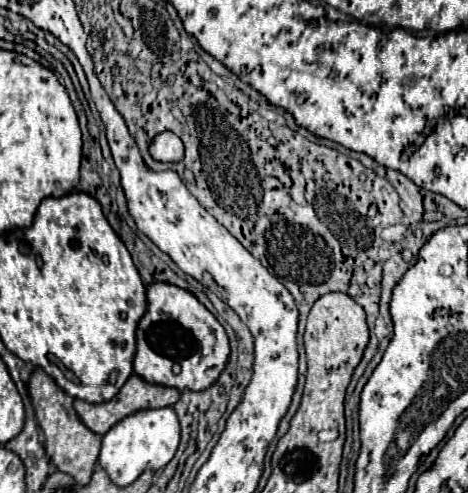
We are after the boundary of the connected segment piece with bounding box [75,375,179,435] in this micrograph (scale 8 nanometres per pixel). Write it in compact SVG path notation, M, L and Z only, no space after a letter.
M131 375L127 379L127 383L121 387L121 391L111 399L111 401L105 401L105 403L87 403L87 401L81 401L81 399L75 399L75 411L79 413L81 421L91 429L95 431L97 435L105 435L117 421L121 421L123 417L135 413L135 411L141 411L141 409L157 409L157 407L169 407L169 405L175 405L179 399L179 391L175 387L163 387L163 385L153 385L153 383L147 383L145 379L141 379L139 375Z

